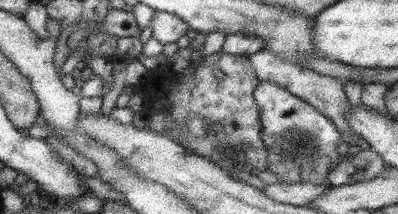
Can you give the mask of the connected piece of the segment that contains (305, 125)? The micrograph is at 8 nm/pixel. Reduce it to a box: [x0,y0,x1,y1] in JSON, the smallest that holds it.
[253,82,340,185]

